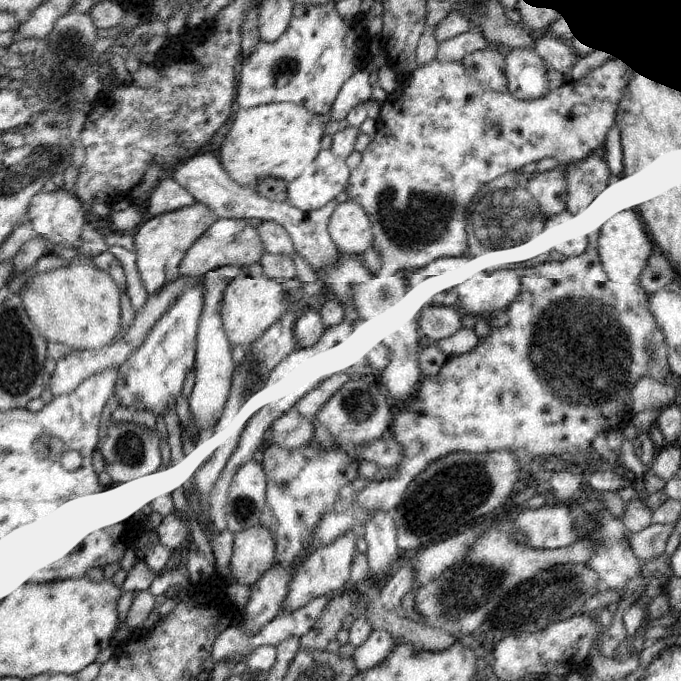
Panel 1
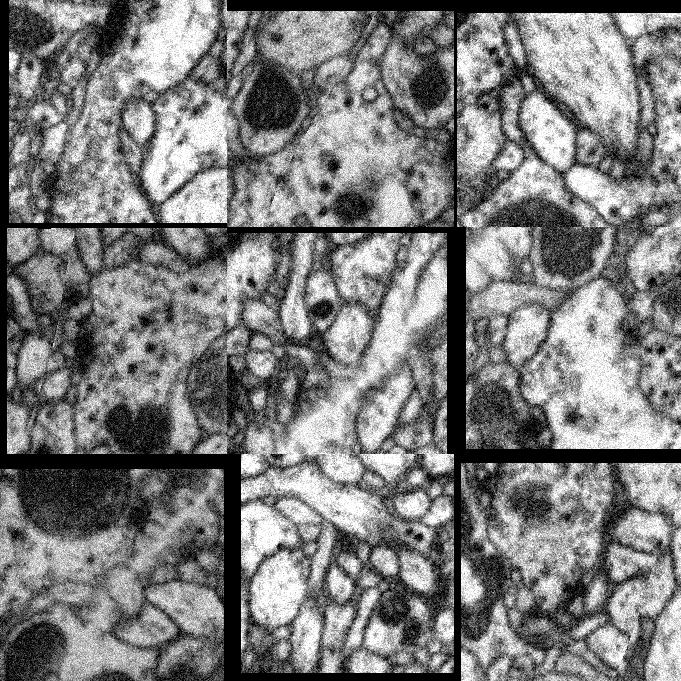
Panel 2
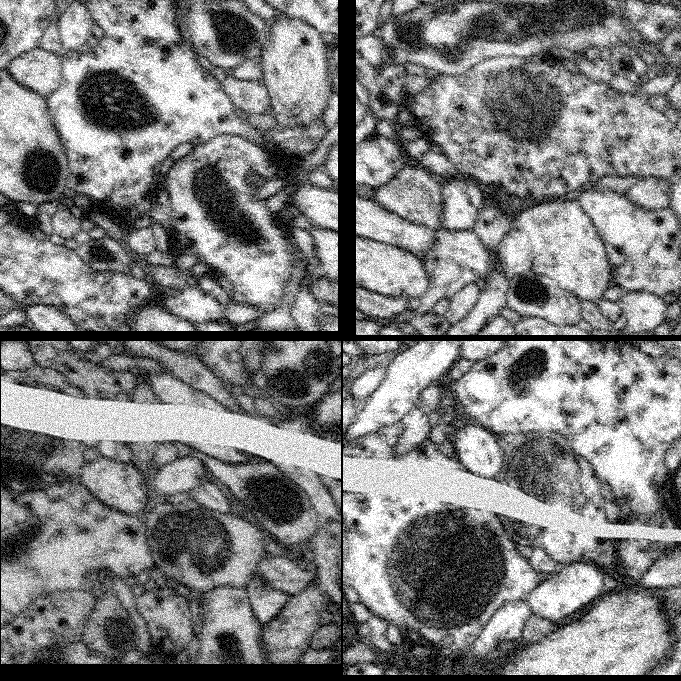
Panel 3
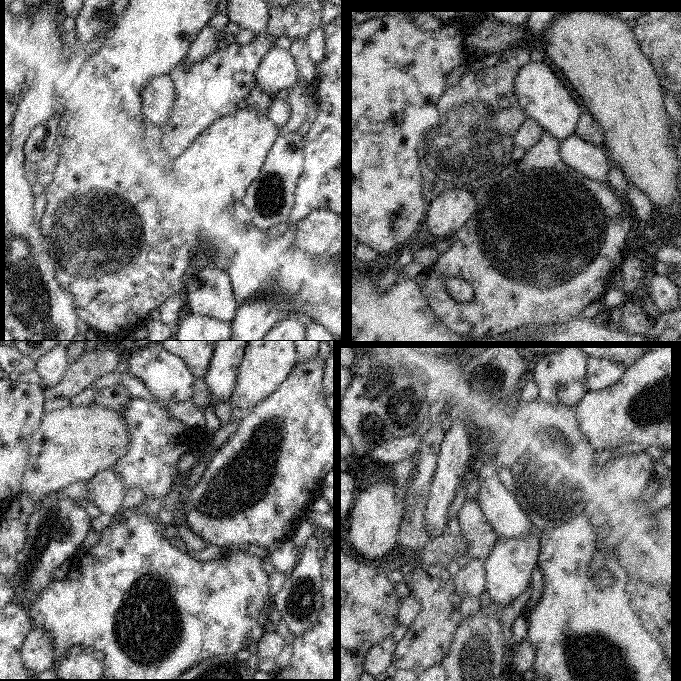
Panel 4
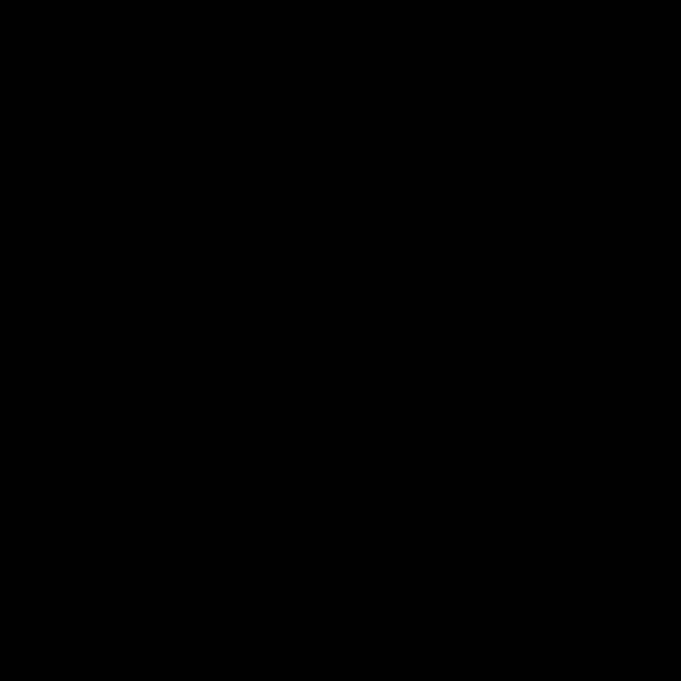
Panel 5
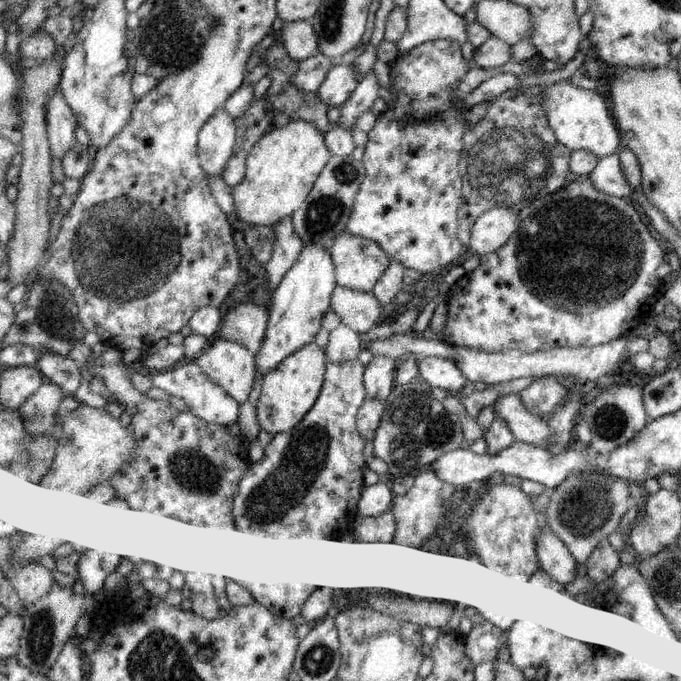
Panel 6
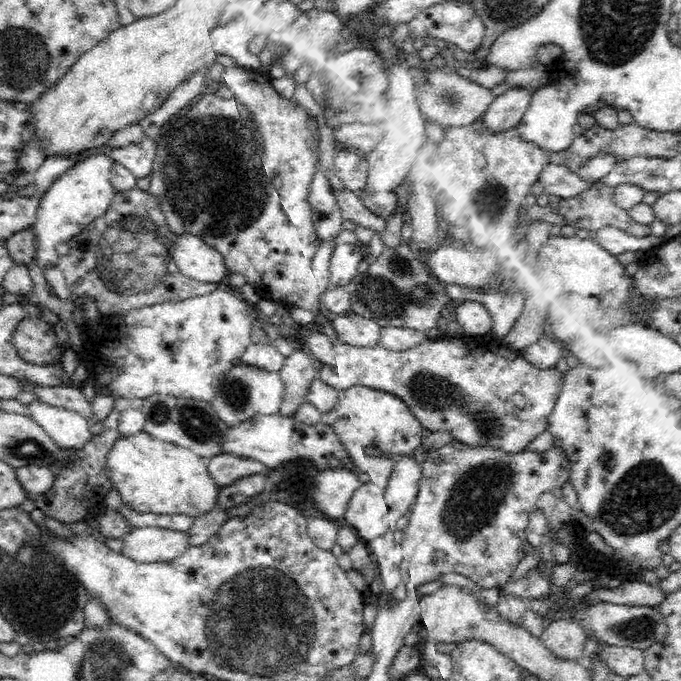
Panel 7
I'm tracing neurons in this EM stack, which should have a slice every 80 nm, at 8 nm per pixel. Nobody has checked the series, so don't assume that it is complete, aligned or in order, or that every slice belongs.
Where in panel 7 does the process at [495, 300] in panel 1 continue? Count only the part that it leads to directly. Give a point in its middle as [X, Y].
[195, 256]

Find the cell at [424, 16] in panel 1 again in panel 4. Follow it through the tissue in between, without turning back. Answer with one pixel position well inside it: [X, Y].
[295, 22]

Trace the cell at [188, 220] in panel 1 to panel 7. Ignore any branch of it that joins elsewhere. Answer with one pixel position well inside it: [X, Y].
[372, 507]

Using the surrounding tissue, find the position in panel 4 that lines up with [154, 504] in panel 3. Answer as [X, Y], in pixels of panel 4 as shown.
[523, 524]

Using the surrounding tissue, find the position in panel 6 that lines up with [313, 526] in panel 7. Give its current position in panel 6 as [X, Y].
[216, 310]

